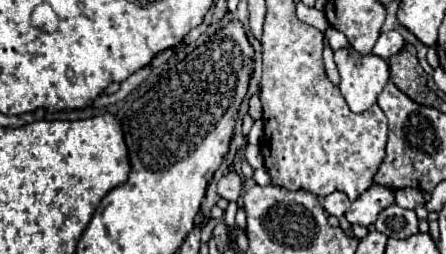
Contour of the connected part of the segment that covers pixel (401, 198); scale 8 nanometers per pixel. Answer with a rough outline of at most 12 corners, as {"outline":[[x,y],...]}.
{"outline":[[403,188],[395,192],[395,204],[415,210],[425,204],[419,190]]}

